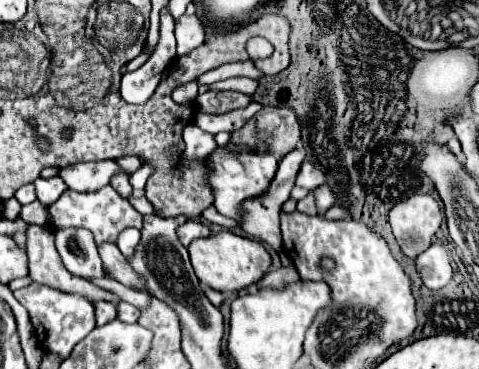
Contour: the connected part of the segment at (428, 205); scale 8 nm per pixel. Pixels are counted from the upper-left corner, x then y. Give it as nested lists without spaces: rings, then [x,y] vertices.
[[[412,195],[408,201],[396,203],[390,209],[392,233],[410,259],[416,259],[432,243],[432,237],[440,229],[444,213],[440,203],[432,195]]]

